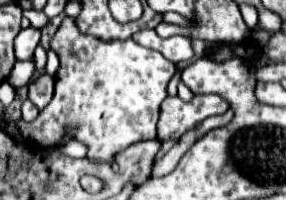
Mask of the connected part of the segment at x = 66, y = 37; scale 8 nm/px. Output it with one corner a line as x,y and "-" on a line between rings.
66,17
52,39
52,49
60,57
60,69
56,73
56,91
46,109
32,121
18,121
20,133
32,145
50,145
62,139
62,131
66,127
74,127
74,139
88,145
88,157
92,161
112,161
116,153
126,149
130,143
138,143
144,139
156,139
156,123
160,115
160,103
166,99
166,85
176,73
174,63
166,61
162,53
152,51
134,43
132,39
126,41
100,41
90,35
82,35
72,17

